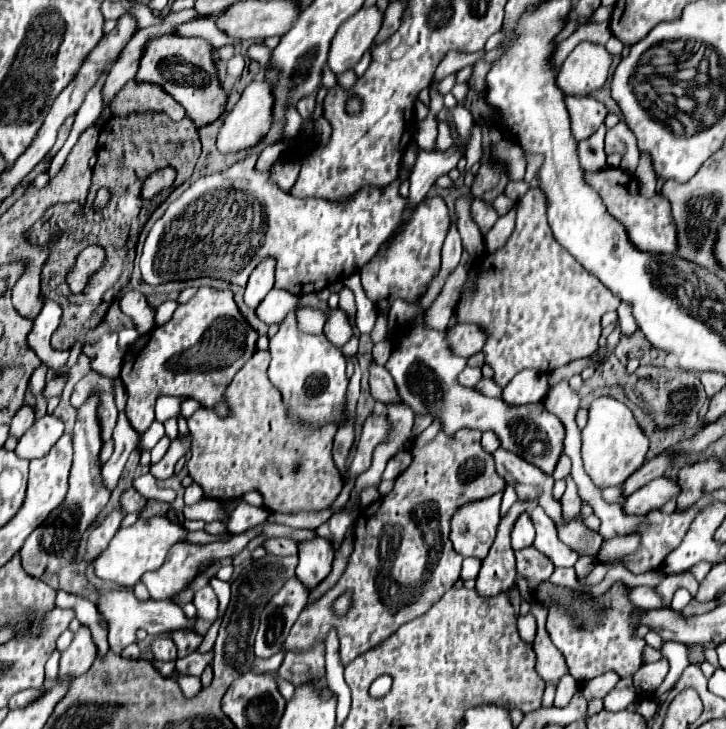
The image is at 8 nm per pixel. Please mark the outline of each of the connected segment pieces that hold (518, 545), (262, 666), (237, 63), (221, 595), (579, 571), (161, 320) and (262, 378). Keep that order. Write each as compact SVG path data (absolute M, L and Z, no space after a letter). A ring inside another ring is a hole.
M522 515L512 531L512 549L520 551L522 547L530 547L534 543L534 525L528 515Z
M278 653L278 655L270 657L270 659L258 659L258 661L256 661L256 671L262 671L262 673L266 673L266 671L276 671L276 669L282 665L282 659L284 659L282 653Z
M238 53L228 61L228 75L232 79L238 79L242 75L242 71L244 71L244 57Z
M212 579L210 581L212 589L216 591L219 600L219 615L218 617L224 614L228 607L228 601L230 601L230 583L228 581L220 581L220 579Z
M584 555L584 557L580 557L578 563L574 565L576 575L578 575L578 577L586 577L586 575L592 571L594 565L596 565L596 557L592 557L592 555Z
M164 301L164 303L160 303L160 305L156 307L156 313L154 313L154 327L164 325L164 323L172 317L172 313L174 313L176 307L178 307L176 301Z
M256 351L236 373L226 389L226 403L230 407L226 419L204 407L188 419L192 435L188 473L210 499L230 501L248 491L258 491L268 511L328 509L342 491L340 473L332 461L332 441L338 427L328 423L318 431L302 431L298 419L286 415L282 393L266 375L268 363L270 353Z

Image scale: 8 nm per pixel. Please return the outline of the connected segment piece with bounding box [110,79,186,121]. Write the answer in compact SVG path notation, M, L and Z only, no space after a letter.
M136 79L118 91L118 95L110 101L110 111L114 115L128 115L134 111L164 111L172 121L180 121L186 115L184 107L162 91L162 87L138 83Z

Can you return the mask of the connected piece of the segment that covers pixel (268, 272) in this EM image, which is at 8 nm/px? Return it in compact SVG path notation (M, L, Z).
M264 259L248 279L244 291L244 303L250 309L256 309L262 303L262 299L268 295L272 285L274 285L274 259Z

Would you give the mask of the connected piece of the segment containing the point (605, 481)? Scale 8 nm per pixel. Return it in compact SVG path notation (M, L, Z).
M600 397L592 403L588 425L582 429L582 461L584 471L598 489L622 485L638 467L642 467L648 447L648 437L638 427L632 411L624 403L612 397Z

